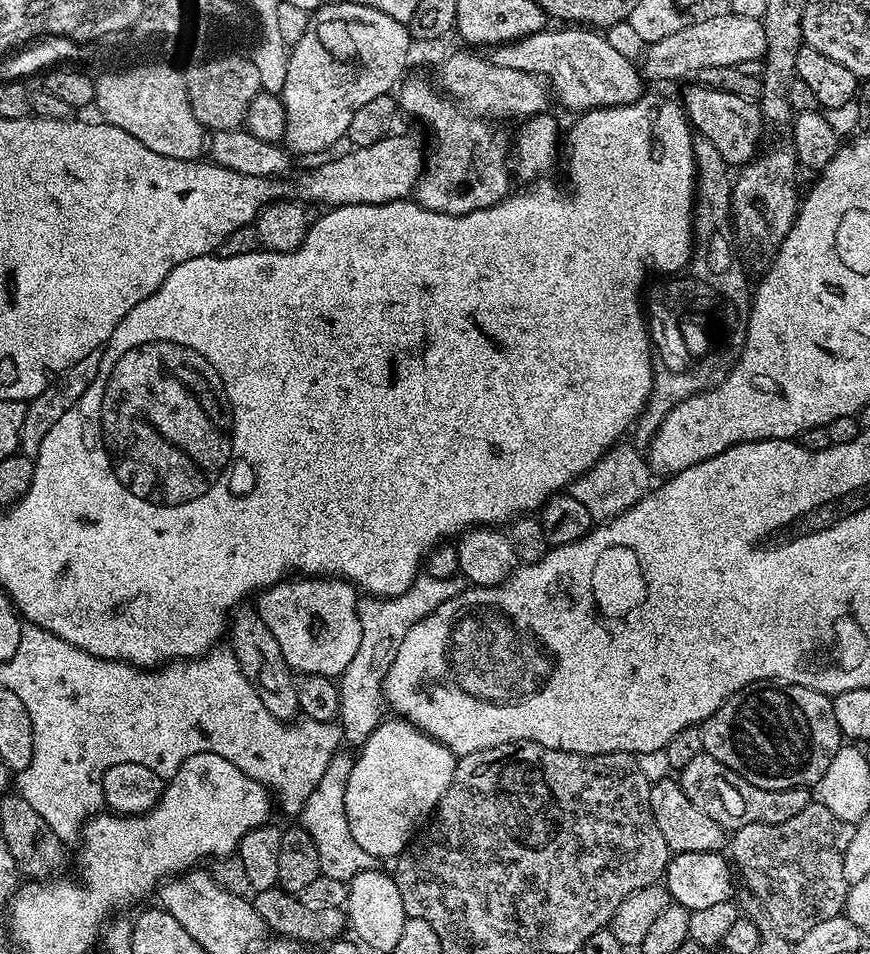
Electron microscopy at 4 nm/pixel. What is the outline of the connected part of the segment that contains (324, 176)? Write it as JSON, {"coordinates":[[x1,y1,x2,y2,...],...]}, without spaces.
{"coordinates":[[389,134,374,146,352,148,337,160,328,160,300,176,295,195,301,201,341,208,351,204,385,204,409,199,415,193,420,175,424,173,426,152,412,136]]}

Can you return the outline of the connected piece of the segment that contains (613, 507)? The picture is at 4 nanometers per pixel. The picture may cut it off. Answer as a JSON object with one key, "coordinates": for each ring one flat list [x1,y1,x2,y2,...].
{"coordinates":[[624,443,613,444,593,468,576,477,570,485,572,496,590,510,593,521,613,520,618,514,630,510,629,505,635,498,654,484,654,473,648,467,647,459,631,443]]}

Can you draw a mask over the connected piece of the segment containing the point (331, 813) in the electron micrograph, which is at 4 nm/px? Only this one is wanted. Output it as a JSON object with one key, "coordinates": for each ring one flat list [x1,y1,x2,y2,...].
{"coordinates":[[341,750,330,758,330,766,326,766,326,774,322,774,322,782,314,786,314,794,306,798,304,810,298,820,308,837,314,842,318,850,318,862,320,863,321,876,340,879,342,881,353,880,359,872,367,872,373,867,374,858,354,842,354,834,350,834,350,826,346,822,346,806,344,795,346,794,346,782,352,769,353,757,347,751]]}

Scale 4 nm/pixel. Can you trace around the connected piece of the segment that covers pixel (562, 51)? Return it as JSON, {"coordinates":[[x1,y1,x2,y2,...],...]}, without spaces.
{"coordinates":[[549,26,522,40,499,45,491,52,488,59,496,65,539,76,554,93,555,99,557,96,566,107,573,108,576,114,595,108,633,104,646,92,637,65,618,54,610,46,607,35,587,26]]}

